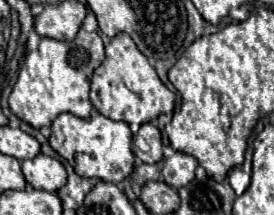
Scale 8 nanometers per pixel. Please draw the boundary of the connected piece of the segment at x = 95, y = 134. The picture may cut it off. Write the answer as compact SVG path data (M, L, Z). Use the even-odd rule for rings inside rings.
M92 112L90 118L60 114L52 122L50 146L74 166L78 176L84 176L84 178L100 178L100 180L118 184L124 178L128 178L134 168L130 126L126 122L110 120L98 112Z

